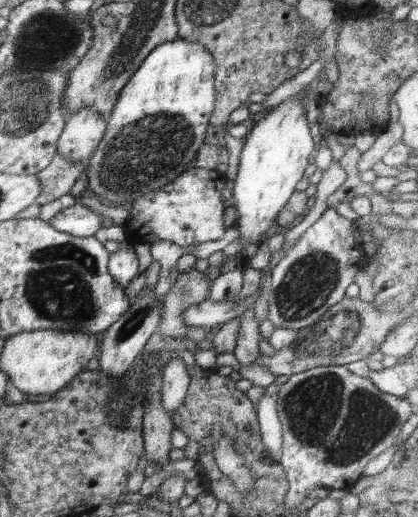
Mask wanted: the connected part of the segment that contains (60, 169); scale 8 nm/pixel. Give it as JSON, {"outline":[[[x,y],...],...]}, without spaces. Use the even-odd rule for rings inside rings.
{"outline":[[[56,155],[51,164],[37,174],[37,178],[41,181],[41,193],[35,199],[35,203],[39,205],[49,203],[69,194],[75,181],[86,170],[86,165],[84,161],[74,163],[61,155]]]}

